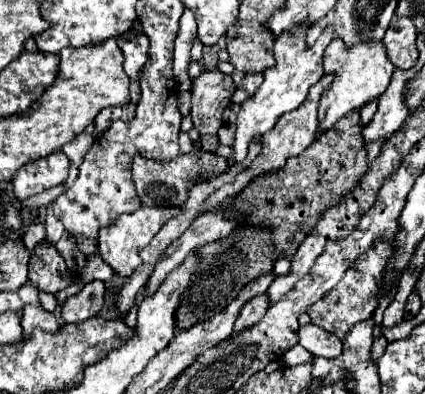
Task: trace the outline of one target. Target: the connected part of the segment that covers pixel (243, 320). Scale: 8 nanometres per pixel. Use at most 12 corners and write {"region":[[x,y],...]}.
{"region":[[267,292],[253,296],[243,304],[235,330],[241,332],[259,318],[269,308]]}

